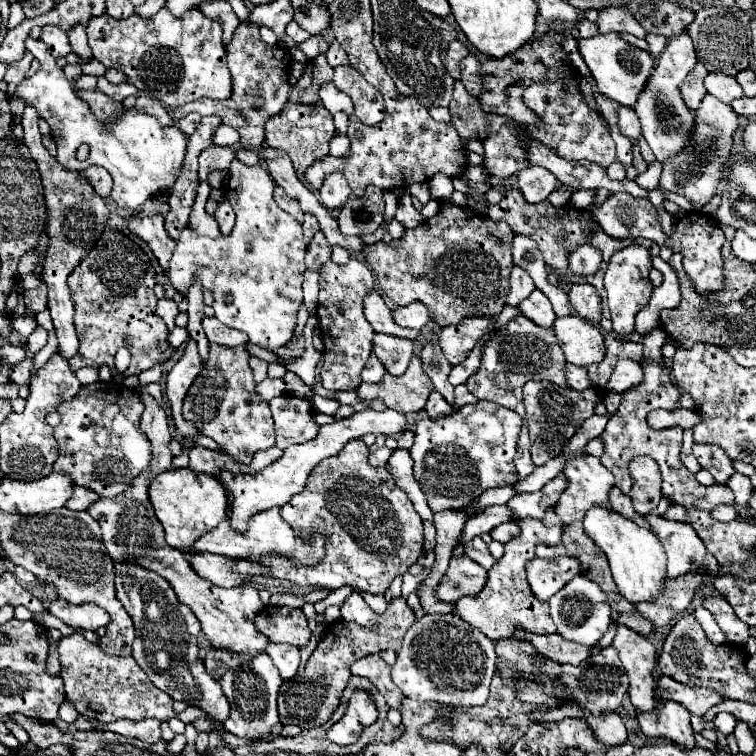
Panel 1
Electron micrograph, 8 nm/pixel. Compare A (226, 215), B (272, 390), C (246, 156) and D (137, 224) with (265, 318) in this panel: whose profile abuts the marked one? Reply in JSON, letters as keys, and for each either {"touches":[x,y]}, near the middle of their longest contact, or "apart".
{"A":{"touches":[234,217]},"B":"apart","C":{"touches":[245,163]},"D":{"touches":[171,255]}}

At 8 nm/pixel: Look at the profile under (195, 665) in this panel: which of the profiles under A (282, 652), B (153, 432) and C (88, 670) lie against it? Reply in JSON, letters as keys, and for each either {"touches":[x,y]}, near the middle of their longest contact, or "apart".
{"A":"apart","B":{"touches":[169,584]},"C":{"touches":[149,678]}}

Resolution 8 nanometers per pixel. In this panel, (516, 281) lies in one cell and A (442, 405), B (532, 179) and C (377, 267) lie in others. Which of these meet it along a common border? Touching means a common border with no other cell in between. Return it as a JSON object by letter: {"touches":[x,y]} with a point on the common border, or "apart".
{"A":"apart","B":"apart","C":{"touches":[508,284]}}

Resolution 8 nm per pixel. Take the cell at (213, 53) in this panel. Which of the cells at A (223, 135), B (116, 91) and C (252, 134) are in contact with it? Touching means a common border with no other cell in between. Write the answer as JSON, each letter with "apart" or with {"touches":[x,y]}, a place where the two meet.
{"A":"apart","B":{"touches":[134,85]},"C":{"touches":[212,98]}}

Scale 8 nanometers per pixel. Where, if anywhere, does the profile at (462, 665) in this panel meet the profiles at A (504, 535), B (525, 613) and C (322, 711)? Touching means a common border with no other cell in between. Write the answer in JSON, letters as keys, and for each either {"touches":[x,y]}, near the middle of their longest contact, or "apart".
{"A":"apart","B":{"touches":[474,626]},"C":{"touches":[403,637]}}

